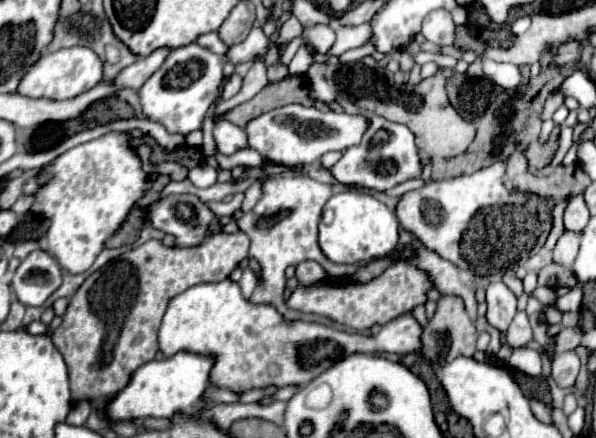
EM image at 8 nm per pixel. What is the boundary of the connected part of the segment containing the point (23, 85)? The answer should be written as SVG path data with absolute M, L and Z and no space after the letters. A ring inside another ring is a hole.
M85 45L63 47L57 51L43 51L39 65L33 65L23 81L19 83L19 93L33 99L69 99L93 89L103 79L103 59Z

